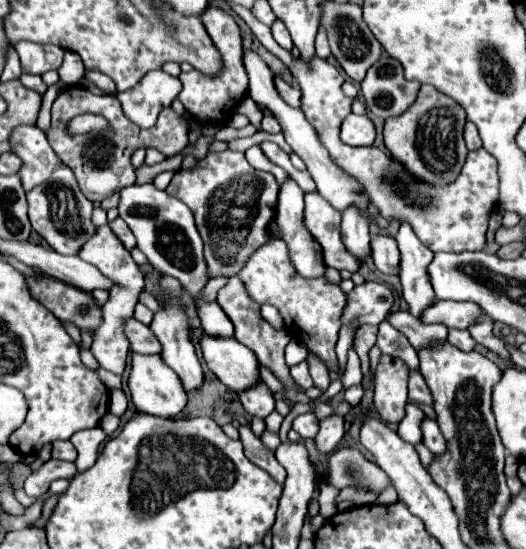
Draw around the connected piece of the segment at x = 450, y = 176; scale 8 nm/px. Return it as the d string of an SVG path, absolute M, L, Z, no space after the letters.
M422 84L414 104L404 114L386 118L384 144L390 154L406 164L406 168L420 180L426 180L430 184L448 184L458 176L468 154L462 138L464 122L466 114L462 106L458 106L448 96L442 96L436 88Z

